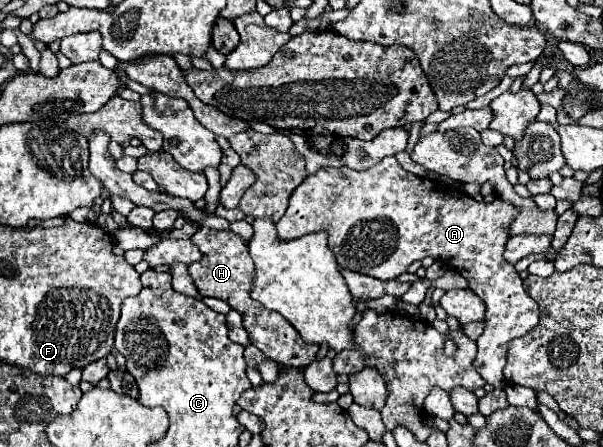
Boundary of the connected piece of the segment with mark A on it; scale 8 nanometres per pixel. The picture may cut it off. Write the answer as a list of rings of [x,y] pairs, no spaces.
[[[385,157],[381,163],[363,171],[355,171],[349,167],[323,167],[317,173],[307,175],[307,179],[293,191],[289,207],[283,219],[277,223],[277,235],[279,239],[289,241],[305,233],[325,229],[329,235],[329,249],[333,251],[339,267],[383,281],[397,279],[413,261],[421,261],[425,257],[433,257],[449,269],[457,269],[469,281],[473,293],[479,295],[487,305],[487,327],[477,339],[477,355],[473,367],[495,389],[503,389],[503,367],[507,361],[509,341],[523,337],[539,323],[539,305],[525,293],[519,273],[503,257],[505,243],[509,239],[509,227],[517,217],[517,211],[519,209],[515,205],[501,197],[497,197],[493,203],[477,203],[463,191],[459,193],[459,189],[451,185],[443,187],[443,183],[439,181],[417,177],[401,169],[395,157]]]

